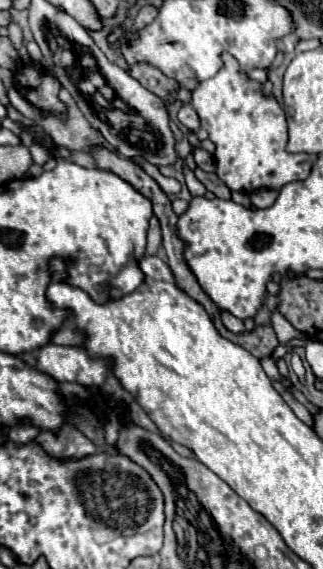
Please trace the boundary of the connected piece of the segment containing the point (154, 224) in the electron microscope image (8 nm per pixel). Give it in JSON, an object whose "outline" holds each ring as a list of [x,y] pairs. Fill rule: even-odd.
{"outline":[[[153,216],[151,218],[151,226],[149,226],[149,232],[147,232],[147,256],[153,256],[159,252],[159,246],[161,246],[161,228],[159,228],[159,220]]]}

